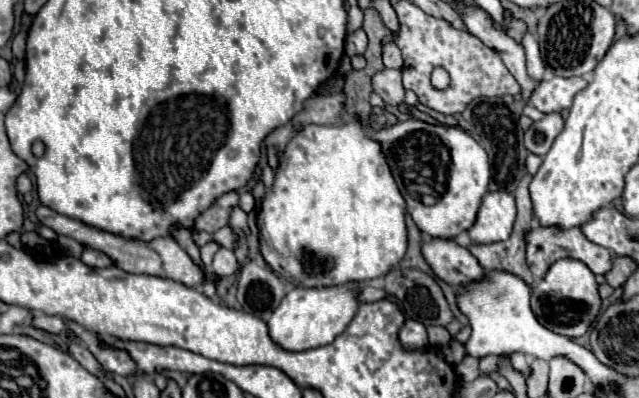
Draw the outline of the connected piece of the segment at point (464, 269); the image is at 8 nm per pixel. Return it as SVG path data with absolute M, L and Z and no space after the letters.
M454 240L424 242L422 252L434 274L454 288L462 288L462 284L470 284L470 280L482 280L482 276L486 276L478 260L474 260L474 256Z

